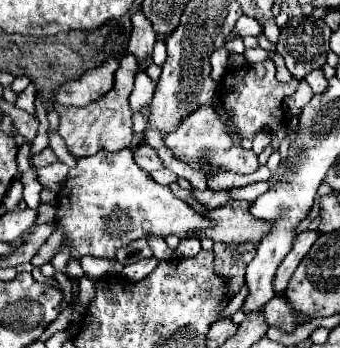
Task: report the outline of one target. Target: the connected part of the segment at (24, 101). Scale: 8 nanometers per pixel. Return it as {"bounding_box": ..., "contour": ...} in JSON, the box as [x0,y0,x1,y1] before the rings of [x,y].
{"bounding_box":[17,85,37,113],"contour":[[[29,85],[21,95],[19,95],[19,99],[17,99],[17,105],[21,107],[21,109],[25,109],[27,113],[37,113],[35,111],[35,105],[33,105],[33,85]]]}

